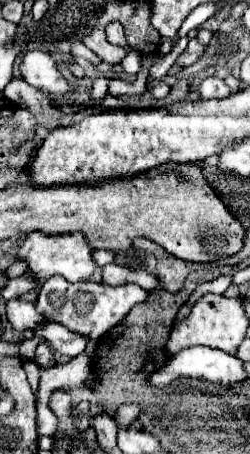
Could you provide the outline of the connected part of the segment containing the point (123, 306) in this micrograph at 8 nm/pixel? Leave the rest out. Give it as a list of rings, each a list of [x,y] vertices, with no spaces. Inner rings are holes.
[[[50,278],[38,294],[36,306],[42,310],[52,322],[58,322],[66,326],[72,332],[90,336],[90,340],[98,340],[102,334],[118,326],[124,316],[140,302],[146,300],[146,290],[136,286],[136,284],[120,284],[120,286],[106,286],[102,282],[76,282],[70,284],[62,278]]]

